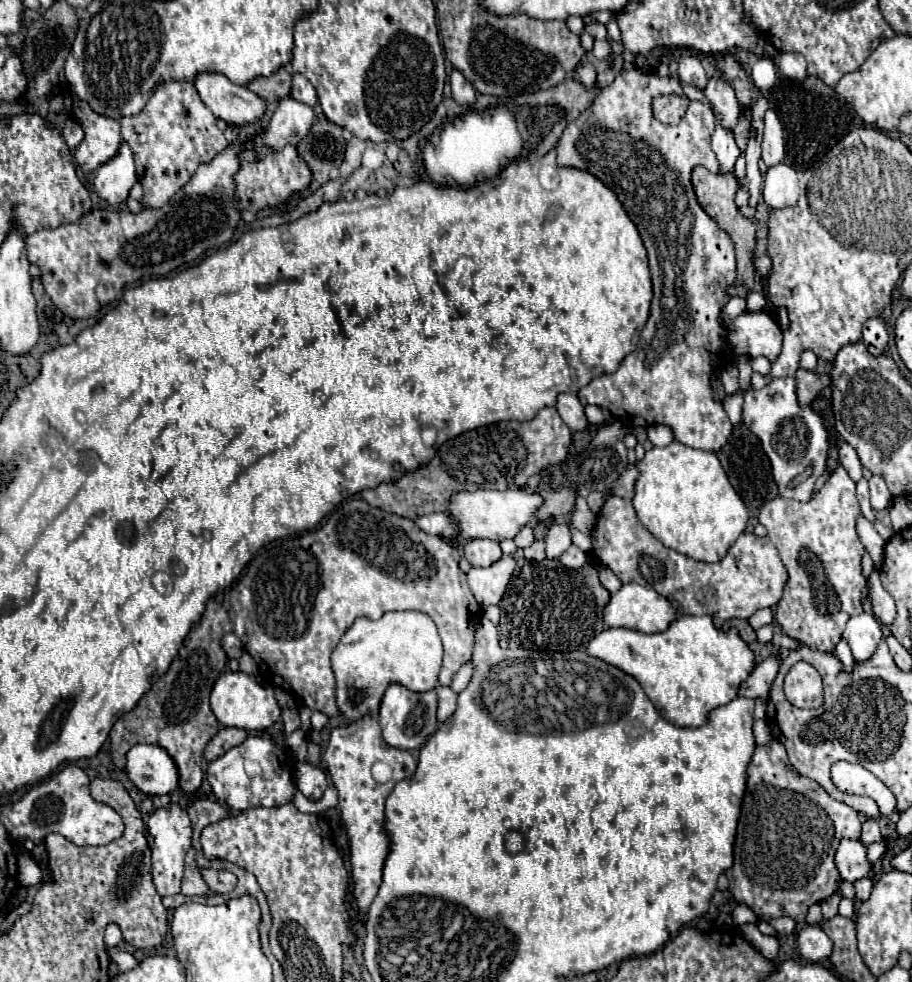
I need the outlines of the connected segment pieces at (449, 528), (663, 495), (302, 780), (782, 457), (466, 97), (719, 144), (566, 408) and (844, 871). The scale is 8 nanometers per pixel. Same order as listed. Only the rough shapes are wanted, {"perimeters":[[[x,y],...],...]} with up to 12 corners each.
{"perimeters":[[[445,512],[415,520],[423,532],[457,538],[457,520]],[[715,452],[639,462],[633,508],[667,548],[723,560],[749,514]],[[299,762],[295,784],[311,800],[327,788],[327,776],[309,762]],[[793,378],[745,392],[743,422],[763,442],[779,490],[827,460],[821,418]],[[453,70],[449,82],[453,100],[473,106],[477,98],[473,84],[461,72]],[[717,126],[711,144],[719,174],[733,170],[739,148],[731,132]],[[561,394],[559,416],[573,430],[585,430],[587,418],[575,394]],[[841,840],[835,866],[843,880],[867,876],[871,864],[859,840]]]}

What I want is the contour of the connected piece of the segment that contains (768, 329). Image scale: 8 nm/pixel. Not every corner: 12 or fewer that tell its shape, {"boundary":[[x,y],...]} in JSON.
{"boundary":[[767,312],[729,324],[737,354],[779,356],[783,334]]}

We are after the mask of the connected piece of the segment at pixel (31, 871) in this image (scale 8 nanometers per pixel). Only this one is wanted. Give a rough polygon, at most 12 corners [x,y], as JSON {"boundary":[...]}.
{"boundary":[[29,854],[19,858],[19,882],[37,886],[43,870]]}

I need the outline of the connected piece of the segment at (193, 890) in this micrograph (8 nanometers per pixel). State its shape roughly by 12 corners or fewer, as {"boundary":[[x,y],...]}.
{"boundary":[[196,851],[185,856],[183,894],[207,896],[209,888],[199,874]]}

